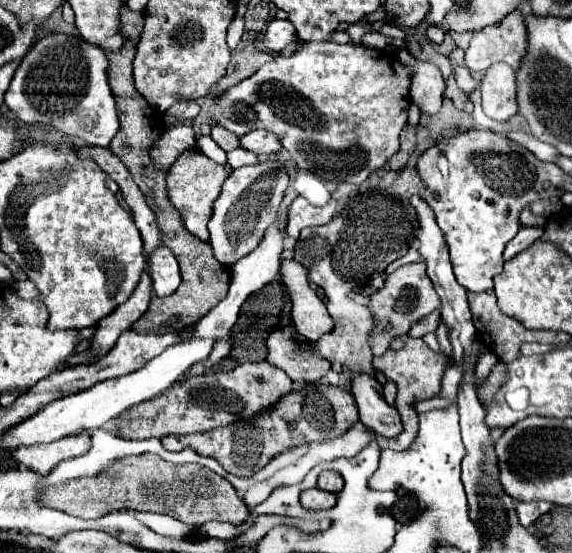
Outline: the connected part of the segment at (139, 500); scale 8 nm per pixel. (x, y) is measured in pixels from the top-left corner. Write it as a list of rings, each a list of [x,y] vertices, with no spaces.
[[[153,453],[123,457],[109,465],[107,471],[101,471],[97,477],[81,477],[61,485],[47,487],[41,495],[41,501],[45,507],[81,519],[99,519],[111,513],[113,509],[163,513],[189,525],[201,525],[211,519],[221,519],[237,525],[249,519],[247,505],[235,493],[233,485],[227,479],[223,479],[221,475],[203,465],[175,465]]]

